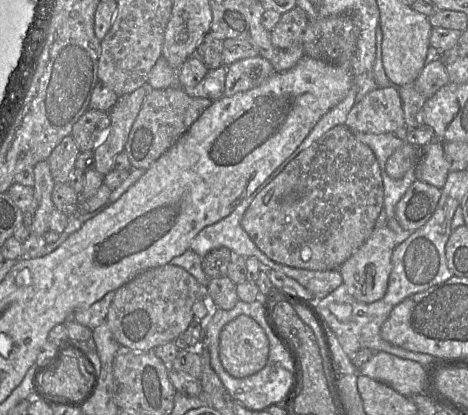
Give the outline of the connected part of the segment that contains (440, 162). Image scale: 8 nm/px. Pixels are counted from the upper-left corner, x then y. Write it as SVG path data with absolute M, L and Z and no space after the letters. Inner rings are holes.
M434 139L421 148L419 161L414 172L417 179L439 189L443 188L450 169L445 158L442 141Z

